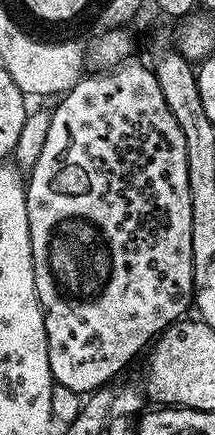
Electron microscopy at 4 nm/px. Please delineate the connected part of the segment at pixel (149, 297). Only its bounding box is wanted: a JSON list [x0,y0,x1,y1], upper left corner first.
[25,59,194,395]

